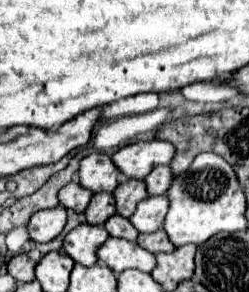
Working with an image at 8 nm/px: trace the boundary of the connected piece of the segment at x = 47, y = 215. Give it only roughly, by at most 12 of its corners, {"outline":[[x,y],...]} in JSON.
{"outline":[[62,205],[38,211],[28,223],[30,239],[52,241],[68,221]]}

